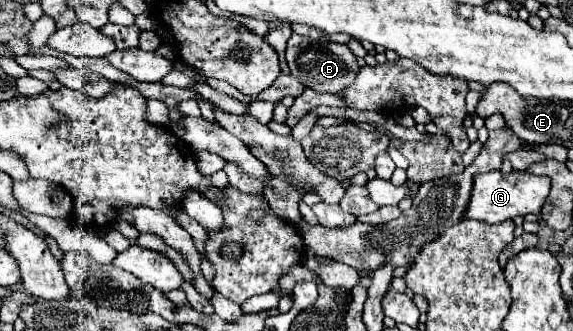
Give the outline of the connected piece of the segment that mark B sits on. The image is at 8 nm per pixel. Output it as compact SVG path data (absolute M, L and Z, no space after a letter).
M292 33L292 37L288 39L286 61L288 61L292 75L296 79L300 79L300 83L304 83L306 87L310 87L318 93L340 93L342 89L346 89L354 83L354 79L360 71L360 67L356 63L356 55L346 45L332 43L332 47L322 47L320 43L314 43L312 39L304 39L296 33Z

